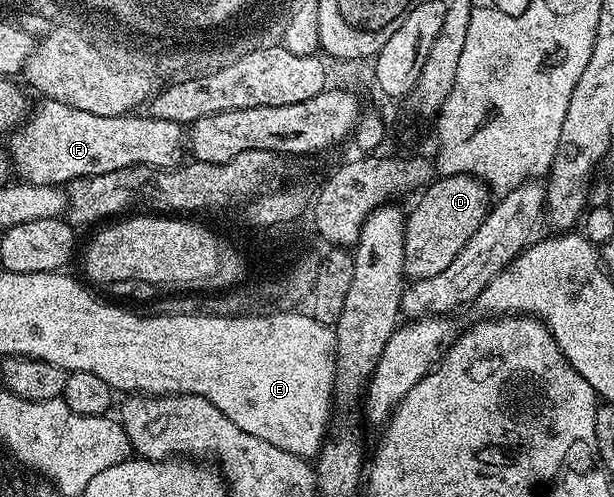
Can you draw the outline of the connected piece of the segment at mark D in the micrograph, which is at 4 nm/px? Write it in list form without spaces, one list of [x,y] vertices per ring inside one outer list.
[[[439,175],[430,186],[424,189],[414,198],[415,206],[411,213],[405,217],[405,245],[404,245],[404,274],[412,282],[421,279],[433,279],[473,239],[473,231],[481,227],[481,223],[487,218],[489,208],[489,190],[478,177],[461,175]]]

